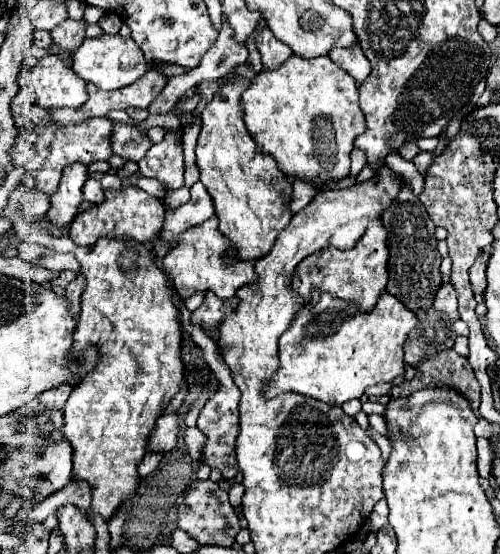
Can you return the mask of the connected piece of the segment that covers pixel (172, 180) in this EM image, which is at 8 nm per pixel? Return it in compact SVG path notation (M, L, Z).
M166 130L160 144L154 144L148 154L138 162L140 174L156 178L170 190L184 186L184 156L182 156L182 132Z

